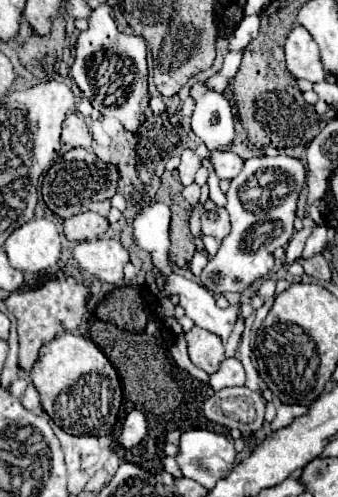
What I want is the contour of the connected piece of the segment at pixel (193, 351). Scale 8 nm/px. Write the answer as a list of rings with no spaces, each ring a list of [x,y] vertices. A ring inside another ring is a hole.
[[[193,327],[191,331],[187,331],[185,339],[189,345],[189,357],[193,365],[203,369],[205,373],[215,373],[219,369],[219,363],[225,357],[221,339],[217,339],[217,335],[201,327]]]

